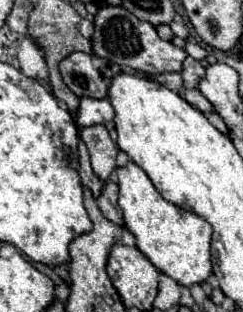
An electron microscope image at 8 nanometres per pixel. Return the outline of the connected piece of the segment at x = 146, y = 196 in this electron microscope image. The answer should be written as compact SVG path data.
M129 161L117 169L119 207L123 211L123 227L135 235L135 247L165 275L183 287L207 281L211 275L211 225L199 215L165 201L153 187L147 173Z

